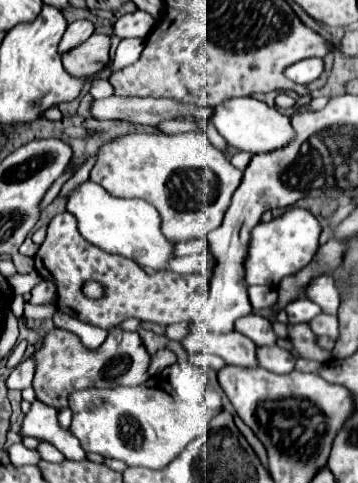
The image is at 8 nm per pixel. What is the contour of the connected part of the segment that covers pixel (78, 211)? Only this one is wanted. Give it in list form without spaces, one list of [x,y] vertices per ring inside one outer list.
[[[87,180],[69,194],[65,210],[77,218],[77,228],[85,240],[109,254],[131,258],[141,268],[145,266],[153,270],[163,270],[169,258],[173,258],[173,242],[169,242],[161,232],[159,212],[145,200],[109,196],[109,192],[105,192],[105,188],[101,188],[97,182]]]

